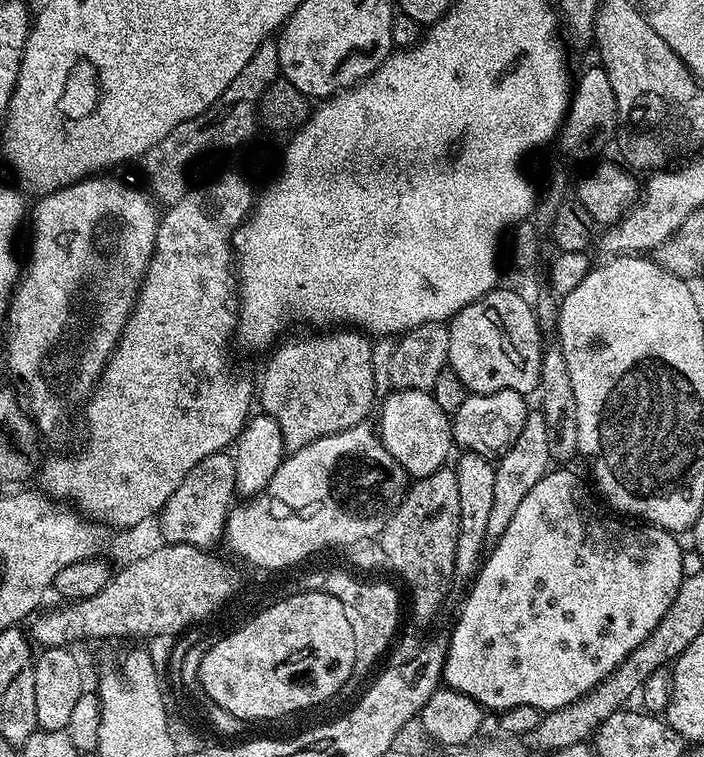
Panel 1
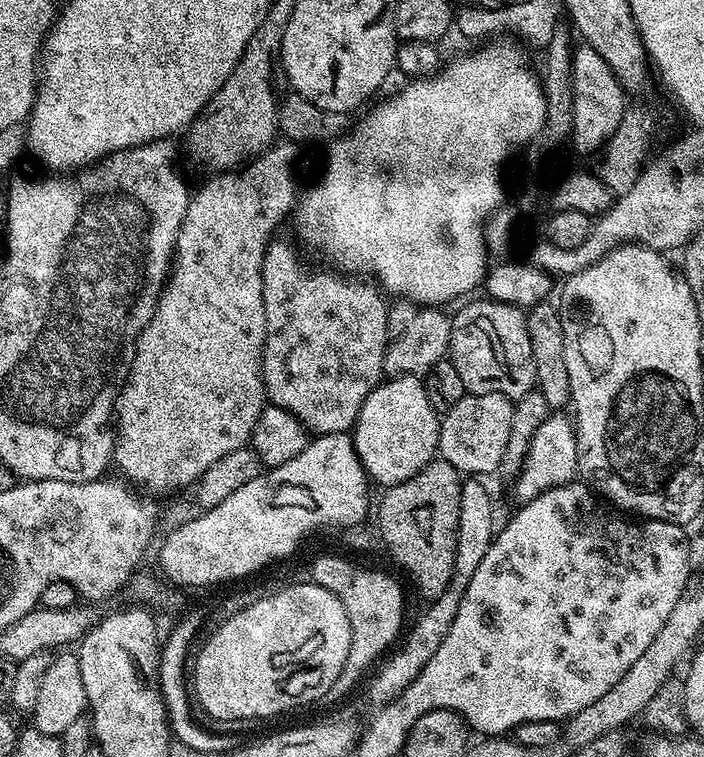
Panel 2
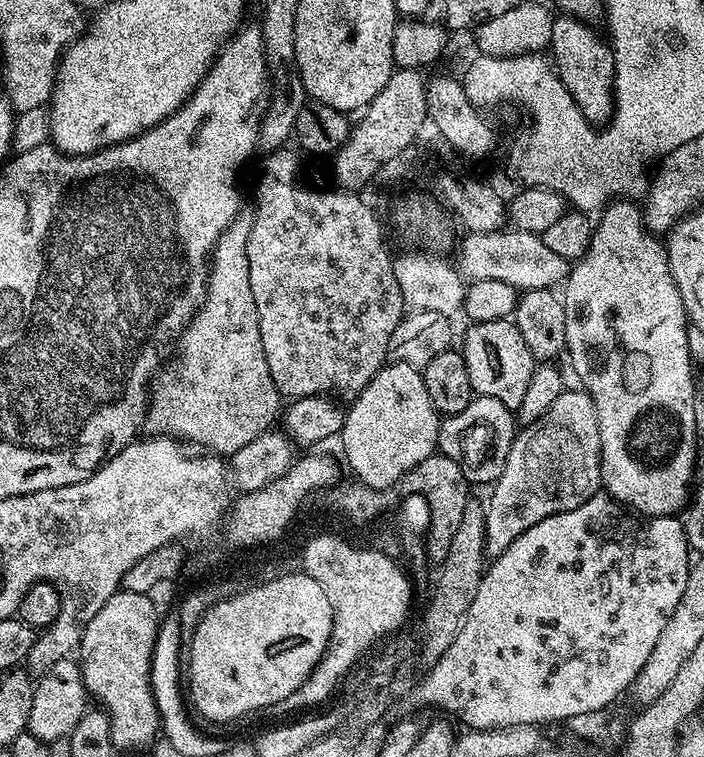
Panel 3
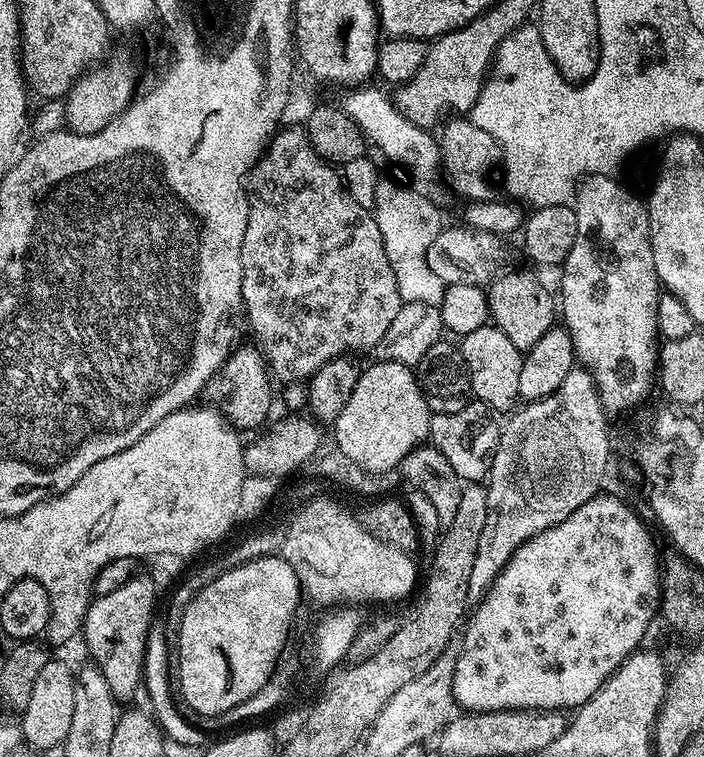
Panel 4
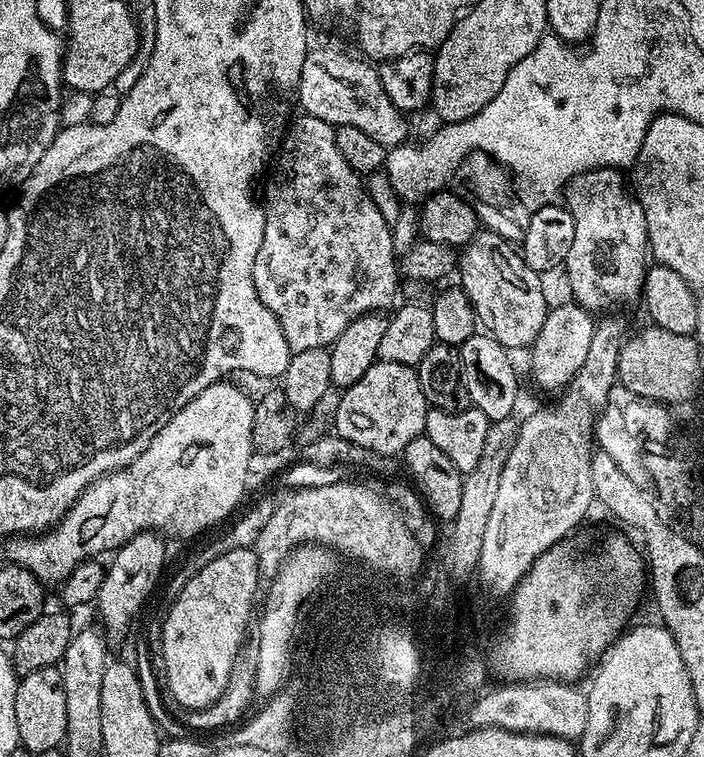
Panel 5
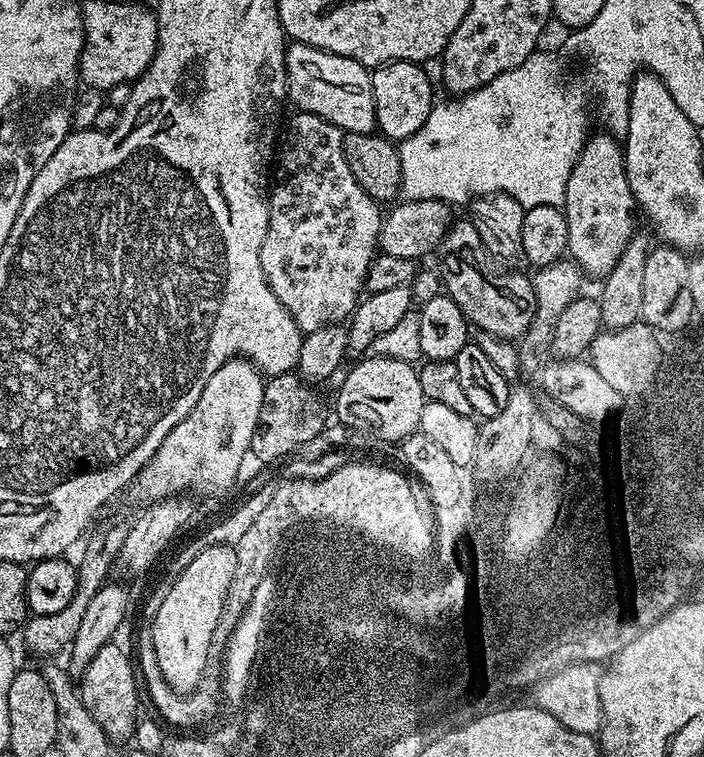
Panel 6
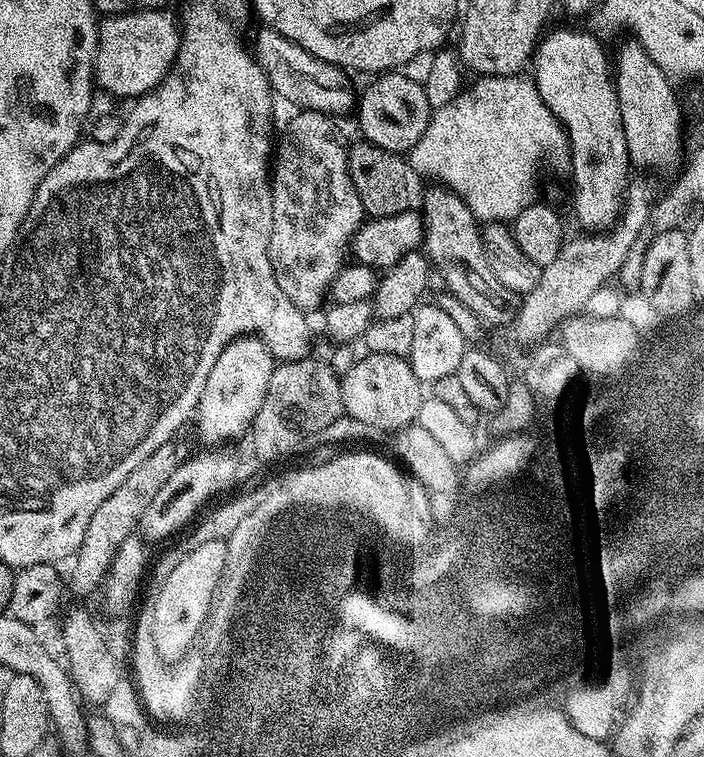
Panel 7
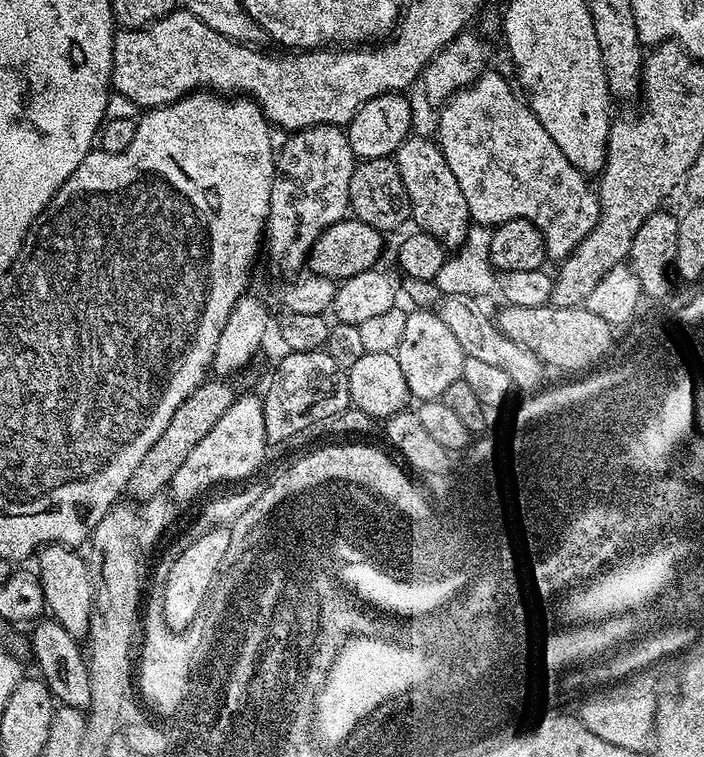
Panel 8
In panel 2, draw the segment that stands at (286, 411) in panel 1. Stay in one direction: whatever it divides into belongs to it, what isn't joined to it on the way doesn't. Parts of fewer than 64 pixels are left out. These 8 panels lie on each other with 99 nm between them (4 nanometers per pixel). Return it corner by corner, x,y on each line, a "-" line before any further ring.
273,239
264,252
264,391
271,403
293,412
306,428
316,434
347,433
355,429
362,402
366,402
385,375
384,349
390,343
387,332
390,304
388,300
384,301
385,293
379,283
356,274
336,272
319,272
311,268
300,257
299,250
284,240

